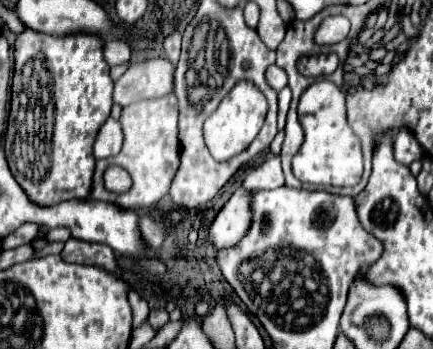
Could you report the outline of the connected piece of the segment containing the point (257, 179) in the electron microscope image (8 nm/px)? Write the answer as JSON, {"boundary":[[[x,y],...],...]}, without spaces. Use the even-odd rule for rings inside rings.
{"boundary":[[[271,156],[261,166],[251,170],[243,182],[243,186],[249,190],[271,190],[271,188],[279,188],[283,184],[285,184],[285,176],[281,170],[279,156]]]}

